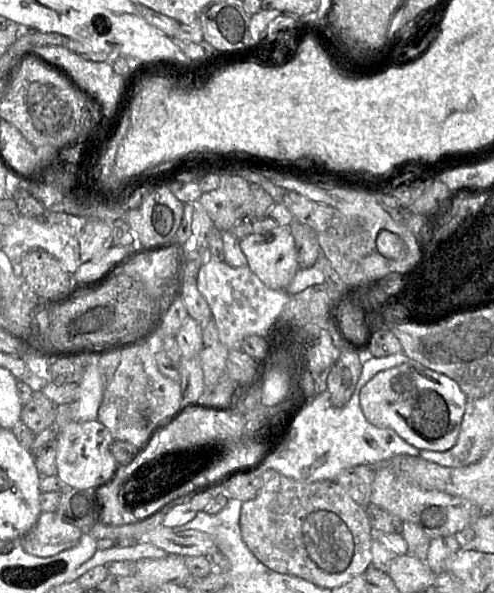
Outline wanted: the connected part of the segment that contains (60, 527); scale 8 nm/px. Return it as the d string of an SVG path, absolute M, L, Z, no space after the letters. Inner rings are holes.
M55 512L41 513L35 526L20 540L24 550L34 556L51 557L74 547L83 532L64 522Z

